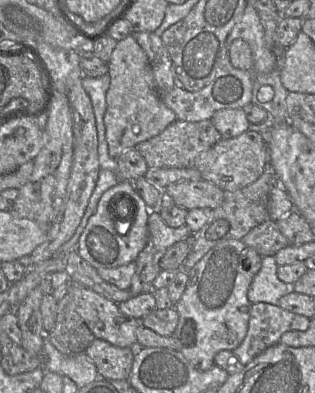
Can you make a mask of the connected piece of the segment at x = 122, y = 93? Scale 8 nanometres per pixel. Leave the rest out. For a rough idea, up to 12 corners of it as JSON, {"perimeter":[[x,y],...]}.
{"perimeter":[[131,34],[107,65],[109,155],[159,135],[177,118],[158,95]]}

